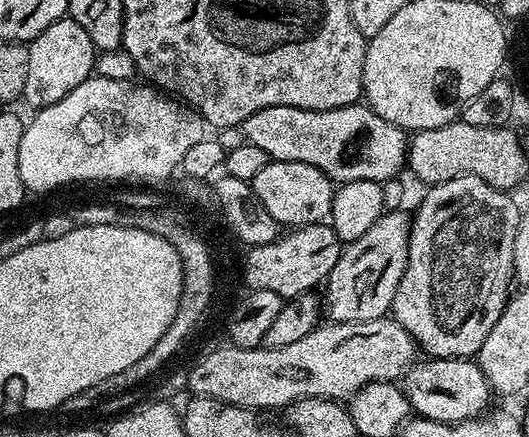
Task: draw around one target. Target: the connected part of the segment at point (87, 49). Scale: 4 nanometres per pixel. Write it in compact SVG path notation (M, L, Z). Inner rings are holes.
M71 18L56 20L40 32L36 38L28 41L27 86L23 97L33 110L40 110L67 98L75 86L89 79L95 72L95 49L87 30Z

